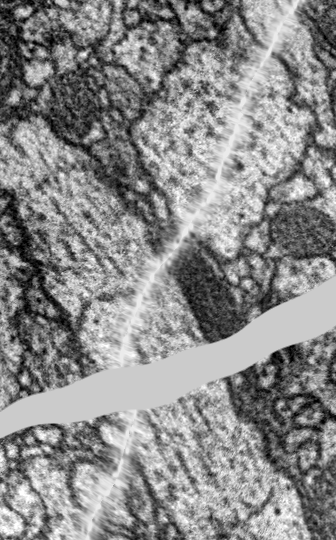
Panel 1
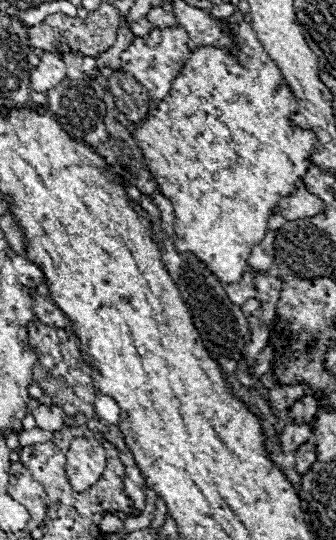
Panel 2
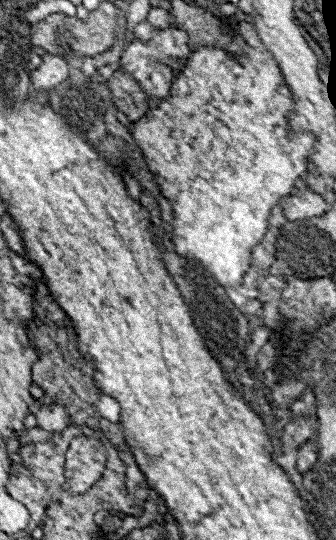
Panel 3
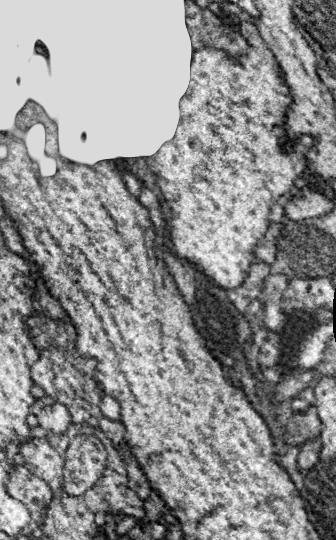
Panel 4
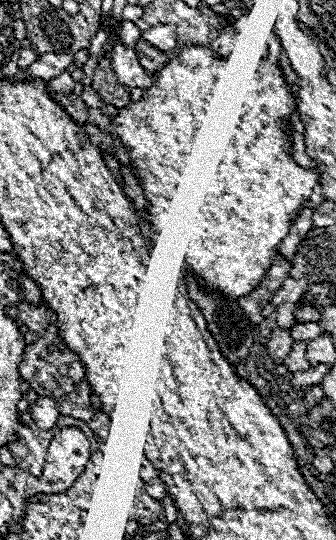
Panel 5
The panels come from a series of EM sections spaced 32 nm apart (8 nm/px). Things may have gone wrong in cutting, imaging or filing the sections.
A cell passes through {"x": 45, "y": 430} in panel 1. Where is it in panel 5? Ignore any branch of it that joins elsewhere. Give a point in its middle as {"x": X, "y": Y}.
{"x": 44, "y": 412}

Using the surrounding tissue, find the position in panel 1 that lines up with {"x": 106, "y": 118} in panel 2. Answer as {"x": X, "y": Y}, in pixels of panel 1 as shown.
{"x": 100, "y": 114}

